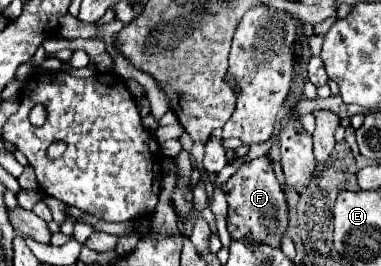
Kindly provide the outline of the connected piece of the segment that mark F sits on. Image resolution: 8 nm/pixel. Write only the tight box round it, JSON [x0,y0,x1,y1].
[221,157,287,247]

